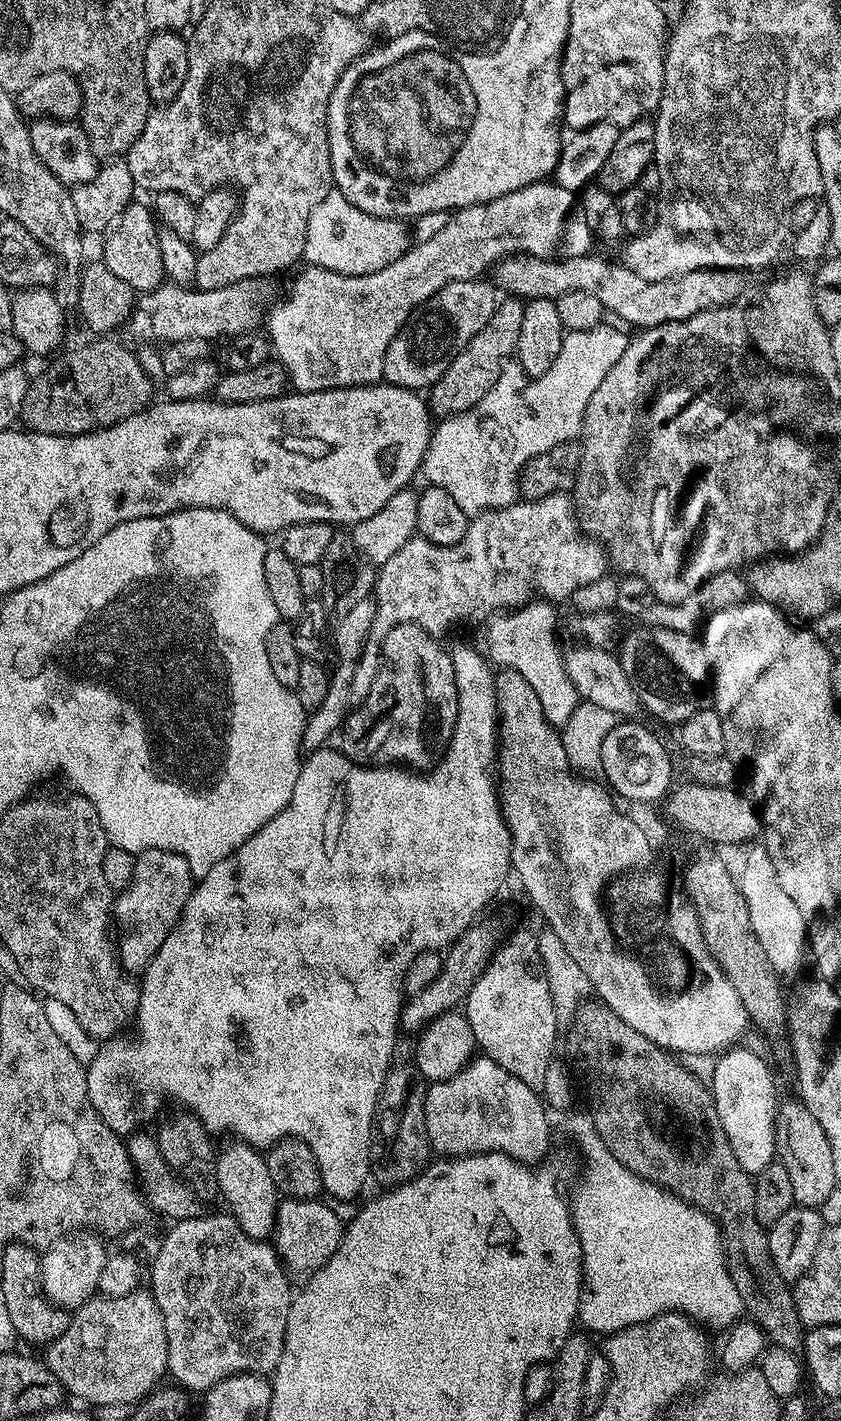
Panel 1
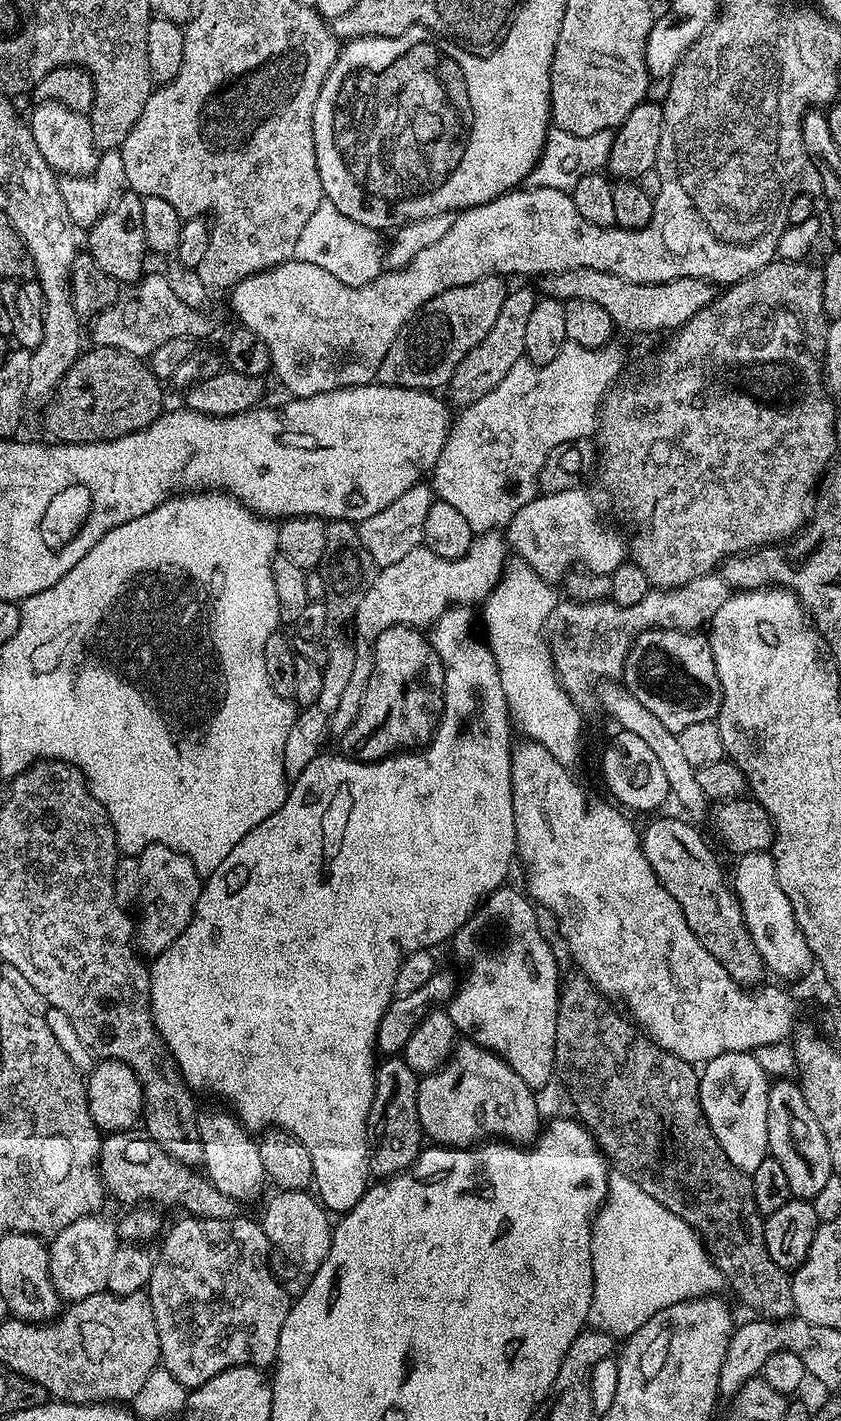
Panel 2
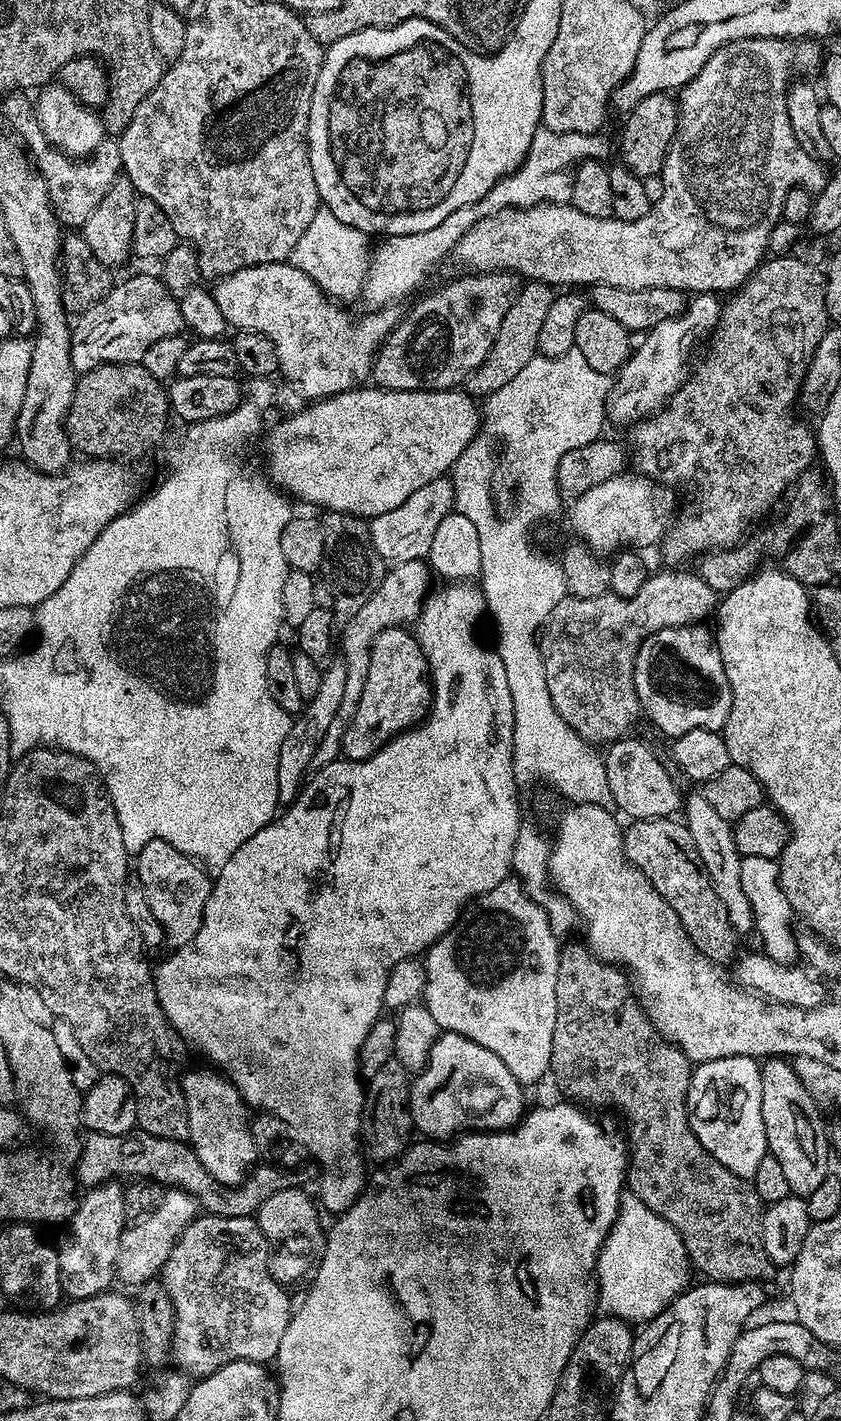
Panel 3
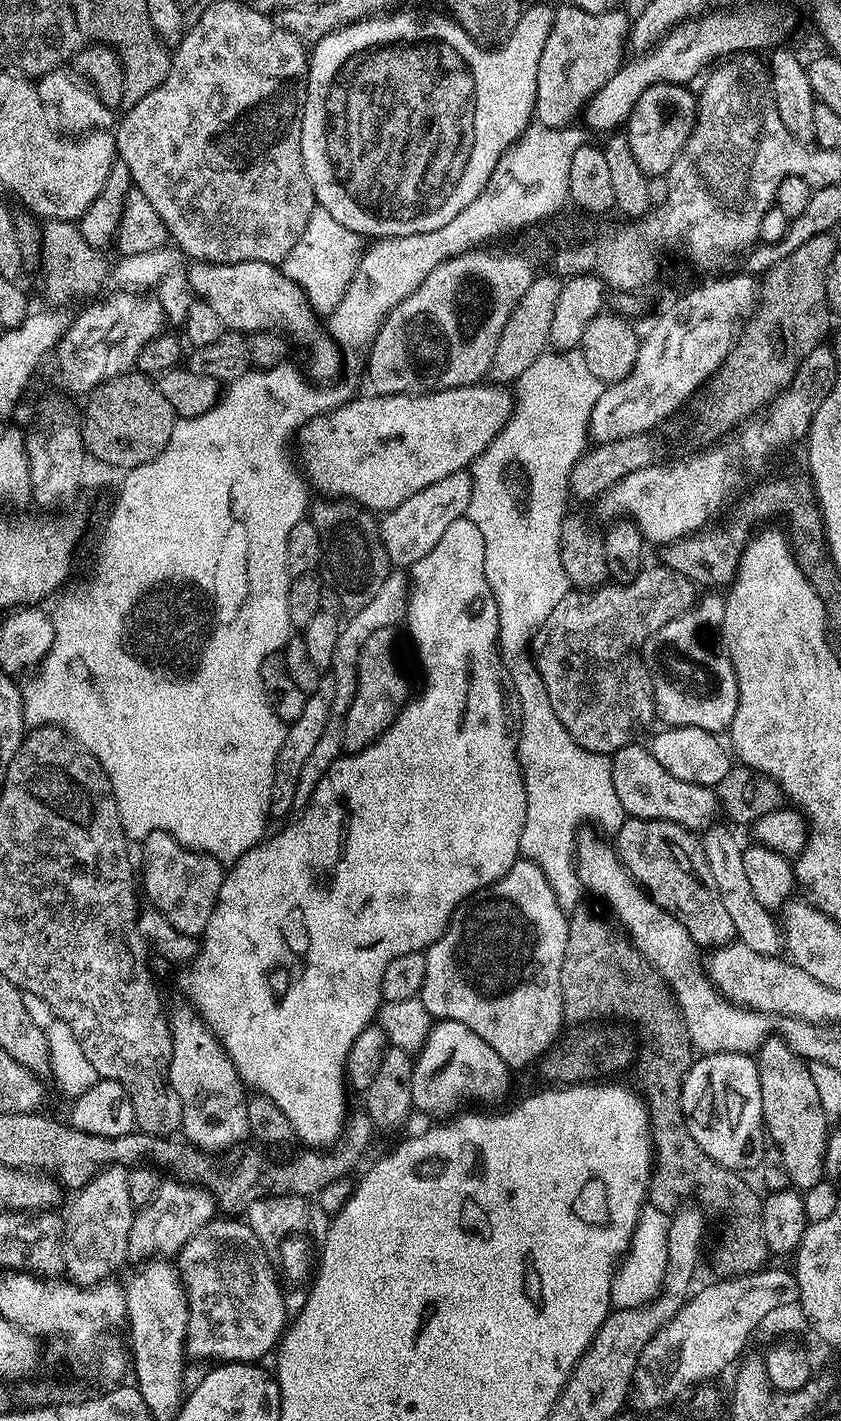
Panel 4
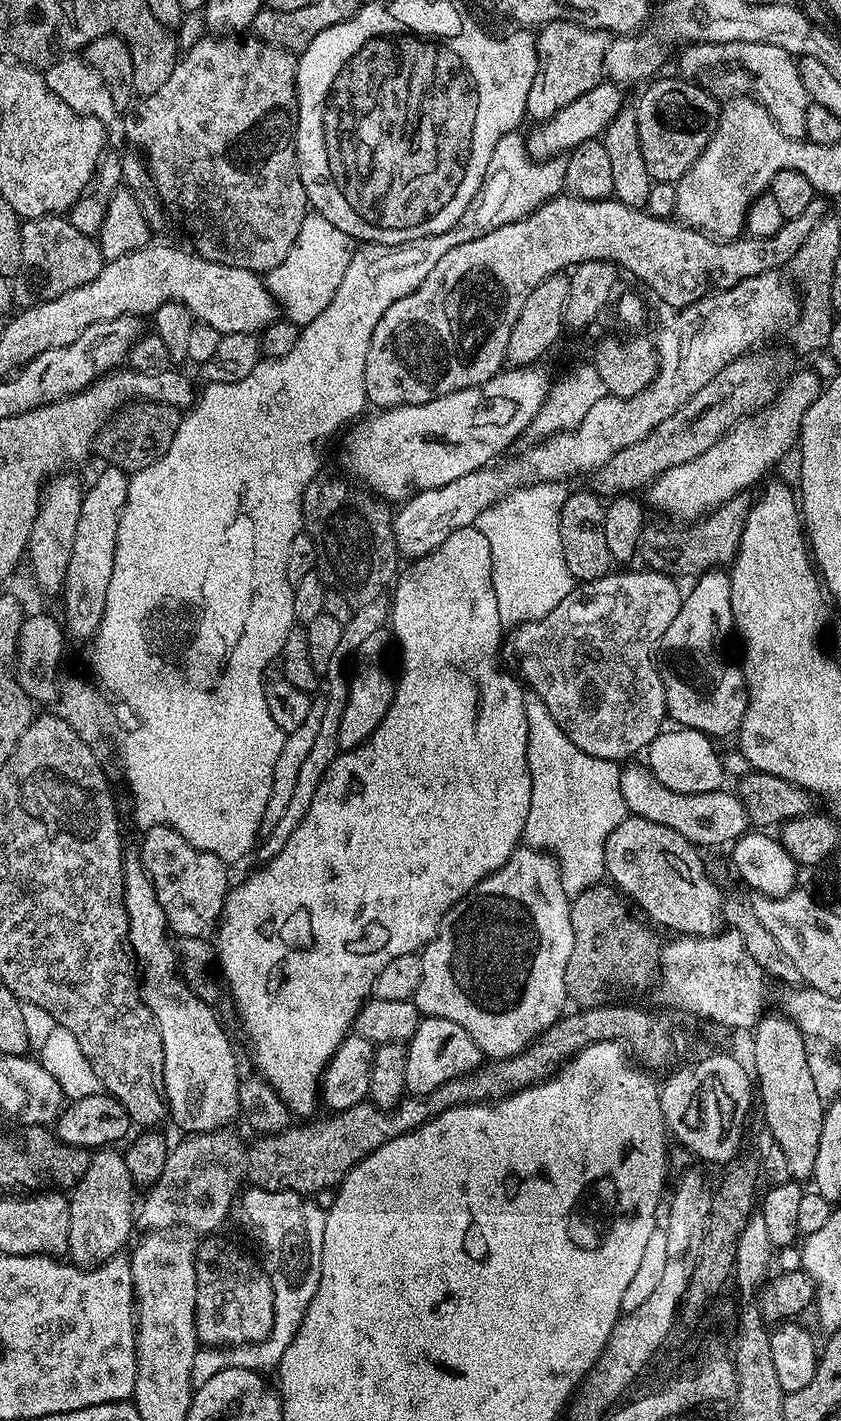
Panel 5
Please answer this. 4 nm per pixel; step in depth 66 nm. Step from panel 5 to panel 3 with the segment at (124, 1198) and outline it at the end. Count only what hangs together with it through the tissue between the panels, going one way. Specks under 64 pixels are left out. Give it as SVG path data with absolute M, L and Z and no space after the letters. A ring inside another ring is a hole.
M109 1182L83 1193L76 1213L67 1221L68 1233L58 1244L58 1266L64 1296L85 1300L99 1292L107 1292L116 1280L118 1242L126 1227L124 1191L119 1183Z

